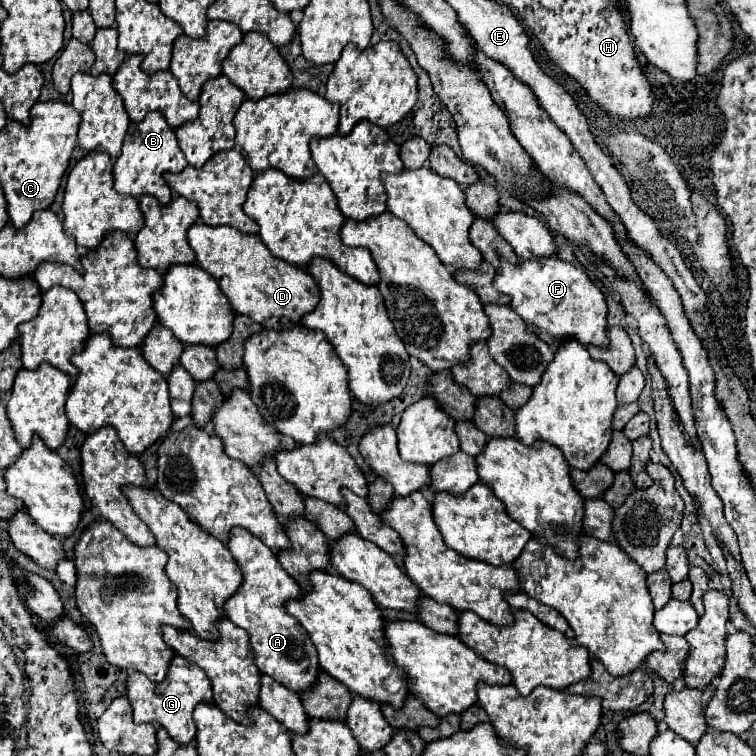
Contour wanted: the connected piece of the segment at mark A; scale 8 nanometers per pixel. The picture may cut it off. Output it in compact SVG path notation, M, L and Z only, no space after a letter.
M236 527L230 533L226 547L234 555L242 571L242 585L224 603L224 617L250 635L250 651L260 673L270 675L290 691L306 691L314 683L320 669L316 647L312 645L304 627L284 611L284 603L300 595L298 583L290 575L286 575L276 559L276 553L270 551L270 547L266 547L260 539L254 539L254 535L250 535L246 529Z

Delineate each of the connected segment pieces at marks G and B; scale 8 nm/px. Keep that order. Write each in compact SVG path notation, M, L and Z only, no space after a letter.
M174 655L174 659L168 665L166 679L160 683L154 683L152 679L148 679L146 675L136 673L136 671L128 673L126 697L130 699L130 705L134 709L136 723L162 725L162 727L166 727L166 731L170 733L170 737L174 741L186 745L196 735L192 711L202 701L212 703L212 687L210 687L210 679L206 677L206 673L200 667L196 667L194 663L190 663L188 659L184 659L180 655Z
M152 111L146 115L140 123L130 123L128 133L124 137L122 155L114 163L114 187L122 195L154 195L162 205L166 205L172 199L172 191L166 185L162 173L172 171L178 173L186 167L186 157L182 155L182 149L178 147L174 129L166 123L166 117L158 111Z

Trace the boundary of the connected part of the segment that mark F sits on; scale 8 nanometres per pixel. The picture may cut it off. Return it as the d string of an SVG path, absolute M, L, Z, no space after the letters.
M558 257L526 259L508 263L500 259L494 287L510 295L510 307L538 335L552 335L560 341L576 339L582 345L606 345L606 299L588 275Z

